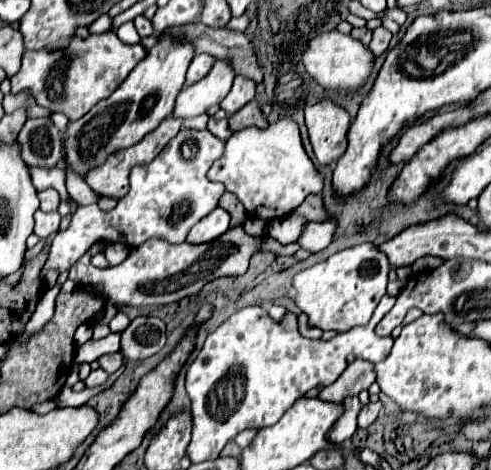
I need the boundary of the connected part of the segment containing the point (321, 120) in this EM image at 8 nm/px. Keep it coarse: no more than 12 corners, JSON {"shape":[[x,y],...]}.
{"shape":[[331,101],[305,109],[319,165],[347,149],[351,117]]}

